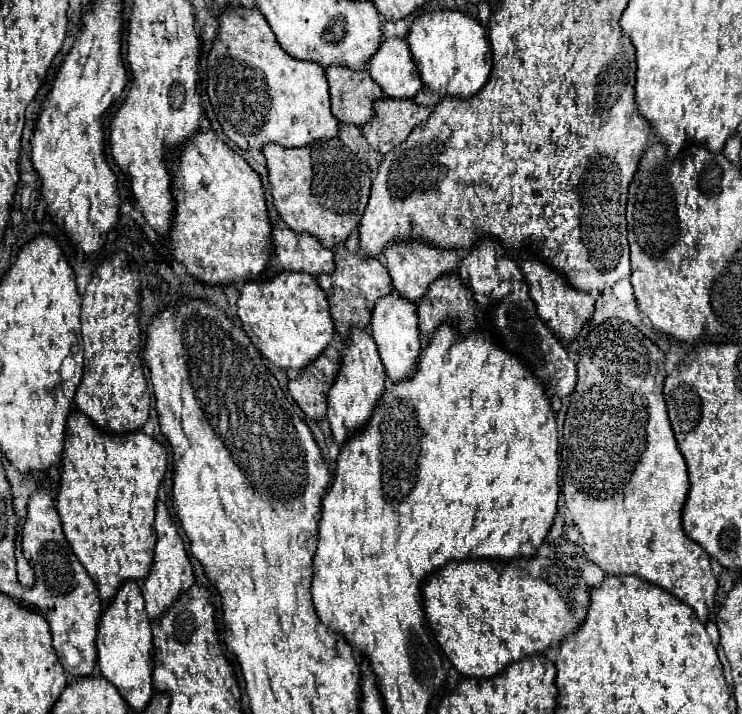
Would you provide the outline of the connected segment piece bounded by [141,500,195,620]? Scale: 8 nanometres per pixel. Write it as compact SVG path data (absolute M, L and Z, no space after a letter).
M157 500L157 514L155 514L155 532L157 532L157 544L155 544L155 556L153 556L153 564L149 568L149 576L143 580L143 598L145 598L145 610L149 614L149 618L157 618L165 612L165 608L169 608L173 604L173 600L179 598L181 592L189 590L195 582L193 578L193 566L191 560L185 552L183 540L177 532L177 526L173 522L173 518L169 516L167 506Z

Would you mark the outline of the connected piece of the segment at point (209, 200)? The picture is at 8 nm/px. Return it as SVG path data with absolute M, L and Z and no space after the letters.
M213 130L199 132L177 154L179 164L175 172L171 172L173 184L171 192L175 196L175 218L169 232L171 252L177 262L181 262L191 276L201 280L207 286L215 284L235 284L241 286L243 282L255 280L263 274L269 264L273 252L273 226L267 214L265 204L265 188L259 174L237 154L233 152L223 140L215 136Z

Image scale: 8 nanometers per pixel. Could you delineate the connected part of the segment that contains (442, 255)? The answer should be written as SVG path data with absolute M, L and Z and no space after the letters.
M397 242L391 244L391 248L385 250L385 268L391 274L393 288L407 298L409 302L419 302L423 294L429 290L429 286L435 282L435 278L441 278L445 274L453 274L459 268L459 258L455 250L439 250L429 248L425 242Z

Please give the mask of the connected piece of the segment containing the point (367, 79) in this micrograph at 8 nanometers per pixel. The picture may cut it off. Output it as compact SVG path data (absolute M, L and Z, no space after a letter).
M343 66L327 68L331 112L341 124L363 126L373 116L373 104L383 98L383 92L367 70L355 72Z

